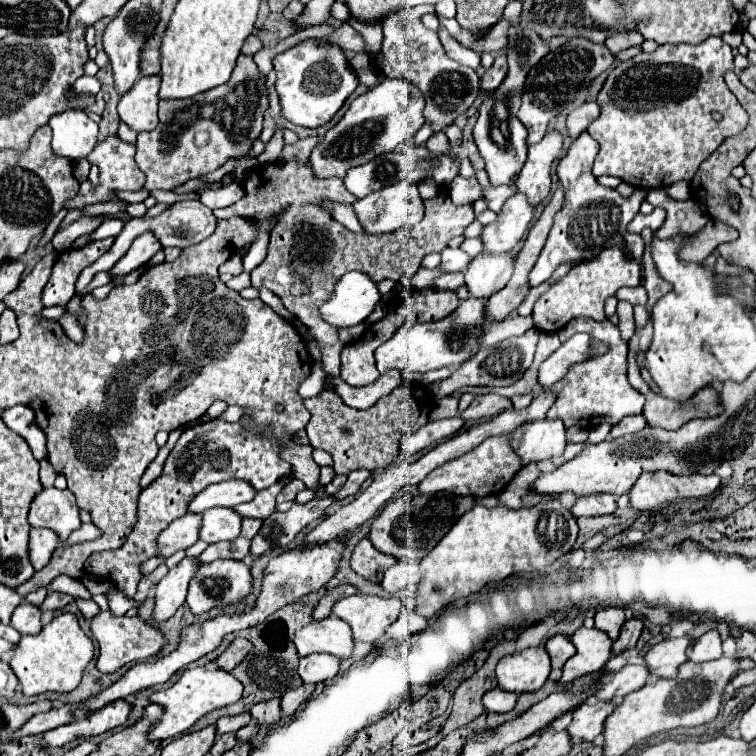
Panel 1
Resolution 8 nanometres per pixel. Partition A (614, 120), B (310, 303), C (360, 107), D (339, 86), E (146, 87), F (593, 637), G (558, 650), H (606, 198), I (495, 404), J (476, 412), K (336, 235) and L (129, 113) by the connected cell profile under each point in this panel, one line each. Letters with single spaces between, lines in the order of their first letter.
A
B K
C
D
E L
F
G
H
I J

